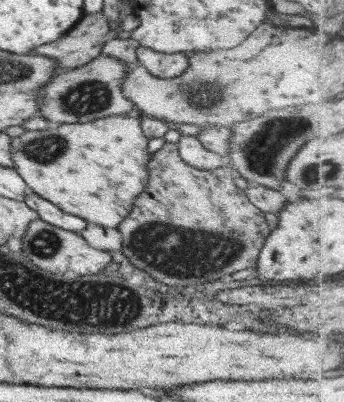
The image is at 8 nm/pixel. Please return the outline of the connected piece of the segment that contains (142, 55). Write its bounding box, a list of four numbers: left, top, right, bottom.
[136,45,188,78]

